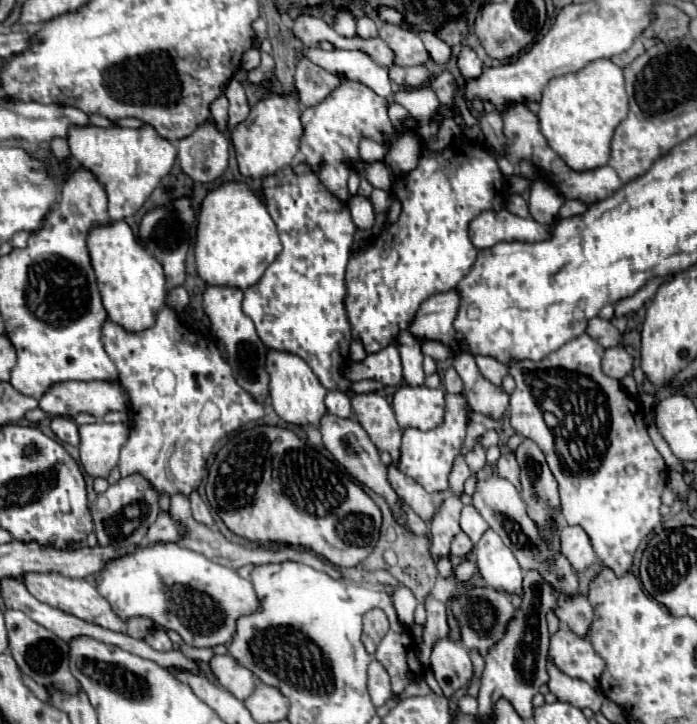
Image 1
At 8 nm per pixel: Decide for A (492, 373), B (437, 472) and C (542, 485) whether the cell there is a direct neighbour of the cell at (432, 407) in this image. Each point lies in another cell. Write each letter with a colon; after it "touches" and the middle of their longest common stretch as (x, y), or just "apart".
A: apart
B: touches (436, 426)
C: apart

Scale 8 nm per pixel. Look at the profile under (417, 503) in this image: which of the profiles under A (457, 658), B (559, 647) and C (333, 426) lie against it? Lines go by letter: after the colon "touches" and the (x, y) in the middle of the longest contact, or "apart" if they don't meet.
A: apart
B: apart
C: touches (390, 484)

